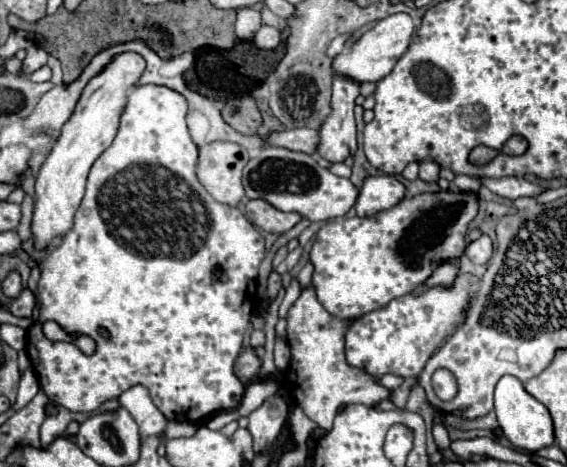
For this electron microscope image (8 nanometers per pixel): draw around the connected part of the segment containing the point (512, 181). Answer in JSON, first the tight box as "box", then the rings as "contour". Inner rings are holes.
{"box":[477,177,545,199],"contour":[[[477,177],[481,185],[491,189],[493,193],[507,197],[507,199],[519,199],[519,197],[537,197],[545,191],[545,187],[529,183],[519,177],[505,177],[505,179],[489,179],[489,177]]]}

